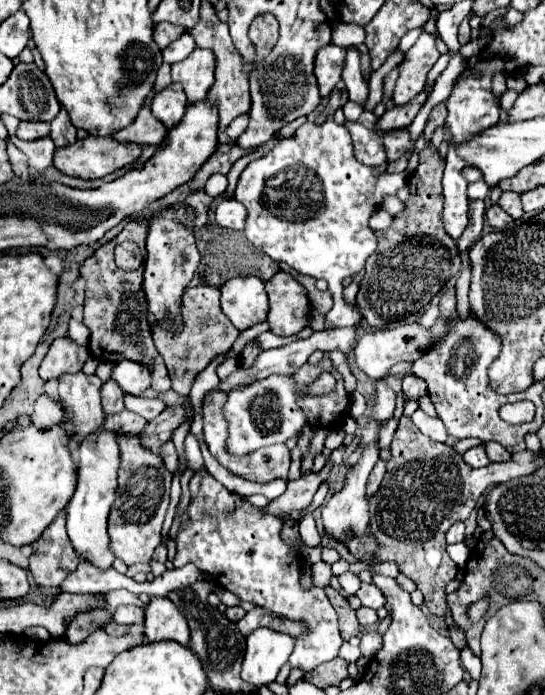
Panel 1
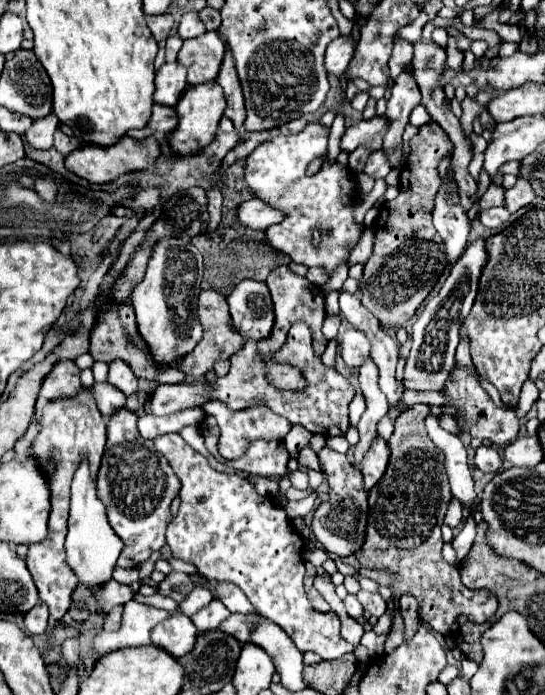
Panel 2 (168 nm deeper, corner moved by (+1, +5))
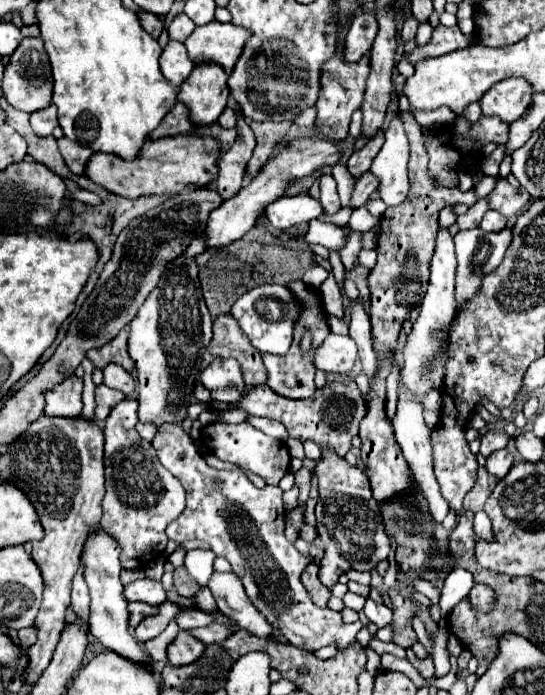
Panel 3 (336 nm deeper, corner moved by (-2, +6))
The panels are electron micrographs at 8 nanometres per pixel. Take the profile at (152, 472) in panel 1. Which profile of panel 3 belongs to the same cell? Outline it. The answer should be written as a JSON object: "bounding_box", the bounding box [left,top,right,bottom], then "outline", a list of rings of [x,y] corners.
{"bounding_box":[100,398,186,570],"outline":[[[126,398],[112,408],[104,422],[106,494],[102,500],[100,520],[100,526],[120,542],[122,568],[130,570],[144,568],[146,562],[164,552],[168,542],[164,530],[186,506],[186,494],[180,480],[172,478],[172,474],[160,466],[154,446],[136,434],[136,410],[138,402],[134,398]]]}

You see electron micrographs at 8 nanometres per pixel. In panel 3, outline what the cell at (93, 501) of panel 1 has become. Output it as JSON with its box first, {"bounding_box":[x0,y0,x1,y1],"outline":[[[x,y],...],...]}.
{"bounding_box":[80,524,154,666],"outline":[[[98,524],[88,532],[88,538],[82,548],[80,562],[84,562],[84,580],[90,588],[90,634],[106,646],[108,650],[140,664],[150,664],[154,666],[152,658],[144,652],[142,644],[138,644],[130,634],[128,634],[128,604],[122,596],[122,582],[120,582],[120,546],[116,546],[116,540],[110,534],[104,534],[104,528]]]}

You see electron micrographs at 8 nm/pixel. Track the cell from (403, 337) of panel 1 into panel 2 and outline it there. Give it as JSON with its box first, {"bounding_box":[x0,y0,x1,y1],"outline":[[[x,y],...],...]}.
{"bounding_box":[337,329,369,369],"outline":[[[345,329],[343,333],[339,333],[337,347],[343,363],[353,369],[357,369],[369,357],[369,341],[365,339],[365,335],[361,335],[361,331],[355,329]]]}

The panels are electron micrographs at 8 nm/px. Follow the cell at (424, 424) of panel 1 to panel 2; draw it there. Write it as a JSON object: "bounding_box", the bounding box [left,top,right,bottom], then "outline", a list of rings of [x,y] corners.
{"bounding_box":[425,415,475,505],"outline":[[[429,415],[425,421],[427,433],[431,441],[445,453],[445,469],[449,475],[449,485],[451,493],[463,503],[463,505],[473,505],[475,501],[475,489],[473,489],[473,477],[467,467],[467,453],[459,437],[447,433],[435,415]]]}

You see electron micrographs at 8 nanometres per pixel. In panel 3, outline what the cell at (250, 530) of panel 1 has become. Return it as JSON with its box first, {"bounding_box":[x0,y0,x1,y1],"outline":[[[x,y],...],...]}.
{"bounding_box":[152,424,362,652],"outline":[[[180,424],[160,426],[152,446],[158,452],[160,462],[186,490],[186,508],[166,528],[168,540],[178,544],[198,540],[208,544],[216,556],[224,556],[232,564],[234,574],[242,580],[252,604],[268,622],[272,622],[272,626],[282,630],[292,646],[314,652],[334,644],[338,650],[344,650],[356,640],[356,634],[362,628],[360,622],[348,624],[342,620],[340,612],[318,608],[310,600],[300,580],[308,560],[284,536],[286,508],[278,486],[256,488],[242,470],[216,470],[208,466]]]}

